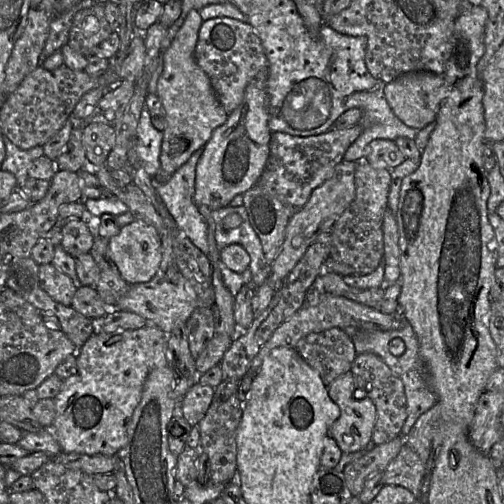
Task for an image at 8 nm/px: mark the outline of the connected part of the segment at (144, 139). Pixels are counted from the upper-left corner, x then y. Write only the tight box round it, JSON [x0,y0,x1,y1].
[135,105,163,179]

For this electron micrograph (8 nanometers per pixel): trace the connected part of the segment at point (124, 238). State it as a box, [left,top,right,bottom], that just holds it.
[108,220,162,285]

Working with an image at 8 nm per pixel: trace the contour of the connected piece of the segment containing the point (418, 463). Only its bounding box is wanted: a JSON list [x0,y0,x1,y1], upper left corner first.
[383,444,426,499]

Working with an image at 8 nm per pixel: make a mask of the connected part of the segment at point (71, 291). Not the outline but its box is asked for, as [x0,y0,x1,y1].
[39,263,77,306]

